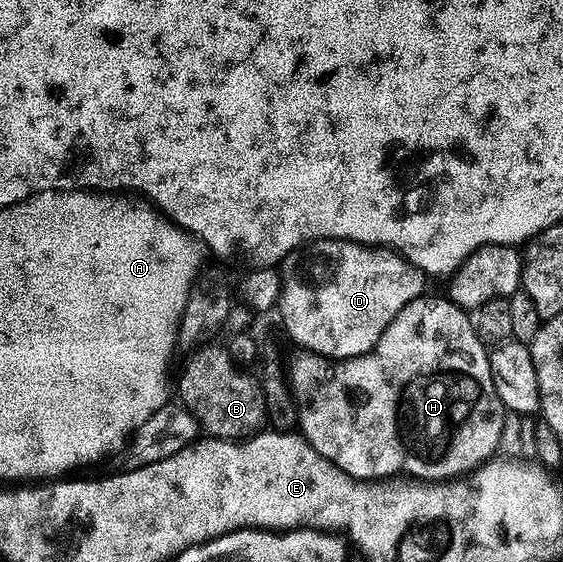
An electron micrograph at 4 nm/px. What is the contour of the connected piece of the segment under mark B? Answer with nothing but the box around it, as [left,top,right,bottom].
[178,343,267,441]

